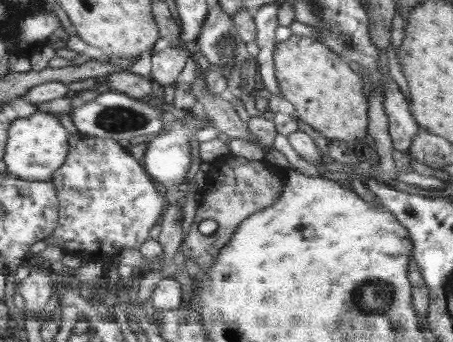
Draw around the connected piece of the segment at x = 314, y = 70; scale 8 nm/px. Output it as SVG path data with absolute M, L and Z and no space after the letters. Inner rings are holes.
M293 34L286 41L276 42L273 63L281 95L294 106L298 119L326 139L344 141L350 146L366 138L368 104L366 96L362 98L362 80L342 62L341 55L316 39Z

